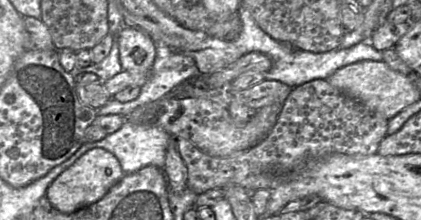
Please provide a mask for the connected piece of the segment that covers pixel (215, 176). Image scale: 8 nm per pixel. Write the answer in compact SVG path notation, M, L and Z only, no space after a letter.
M315 79L292 89L283 103L274 127L260 143L251 148L217 157L204 153L185 138L177 137L175 140L177 150L187 168L186 186L196 195L211 189L223 188L227 184L237 184L248 192L253 192L259 189L273 190L284 181L333 154L368 156L377 153L380 142L387 135L388 121L372 113L359 101L333 87L327 80Z

